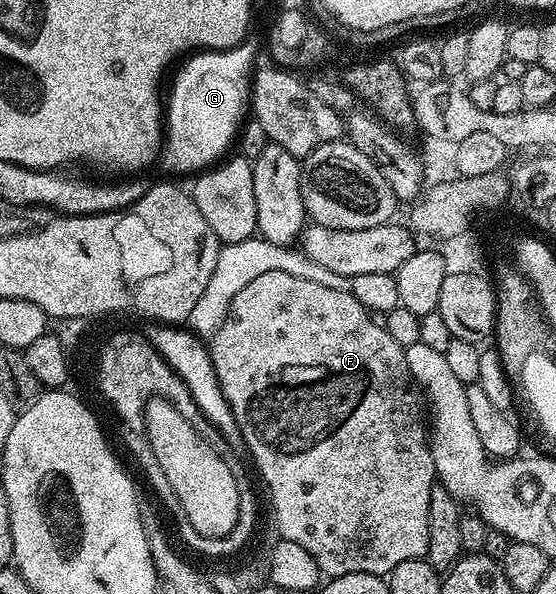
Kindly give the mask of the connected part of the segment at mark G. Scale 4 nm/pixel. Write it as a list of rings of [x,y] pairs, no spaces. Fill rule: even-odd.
[[[241,42],[230,50],[207,50],[210,58],[191,53],[177,67],[178,75],[170,94],[168,90],[168,105],[164,110],[164,158],[166,154],[167,164],[176,173],[193,175],[213,167],[227,153],[225,150],[235,145],[252,98],[252,42]]]

